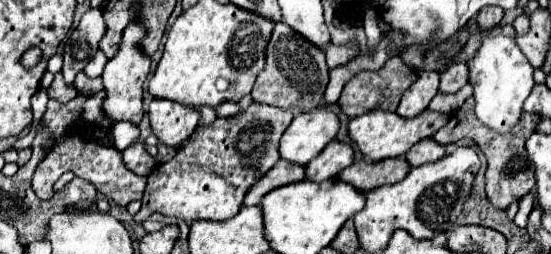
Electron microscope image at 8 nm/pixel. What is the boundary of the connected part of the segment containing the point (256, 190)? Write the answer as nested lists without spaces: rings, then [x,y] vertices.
[[[278,161],[264,177],[254,181],[254,185],[248,189],[242,205],[244,207],[260,205],[262,197],[266,193],[270,193],[272,189],[278,189],[278,187],[284,187],[284,185],[290,185],[290,183],[296,183],[296,181],[302,181],[302,179],[304,179],[304,167],[292,165],[292,163],[286,163],[286,161]]]

